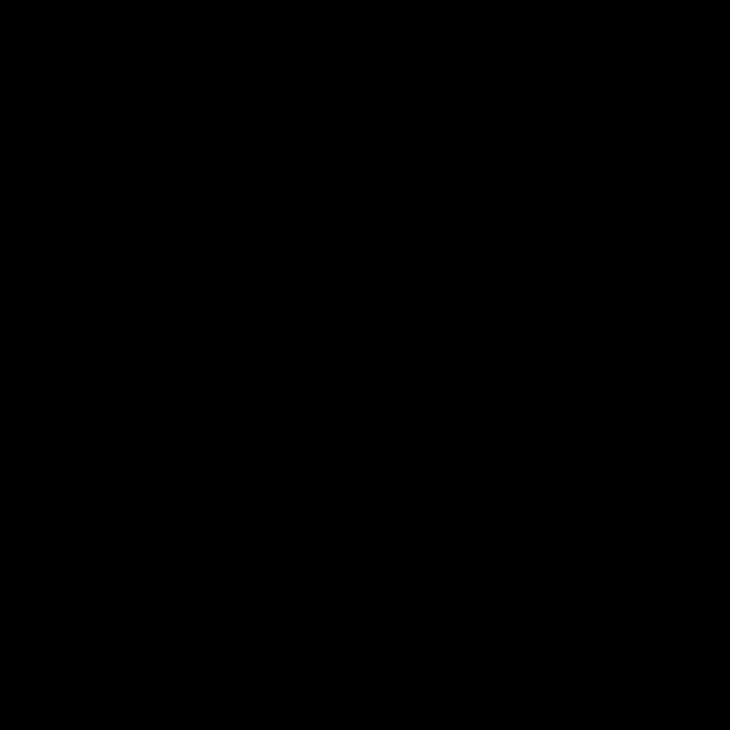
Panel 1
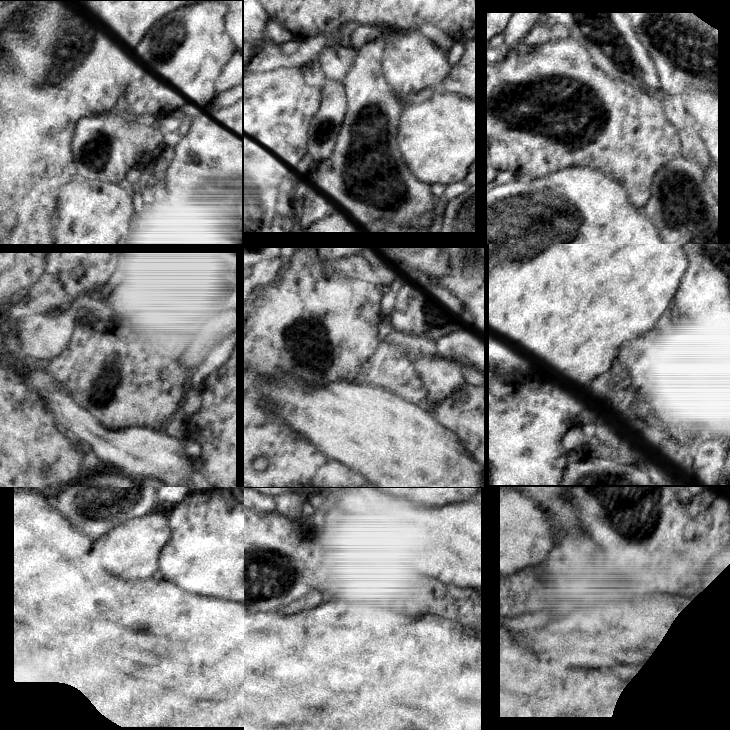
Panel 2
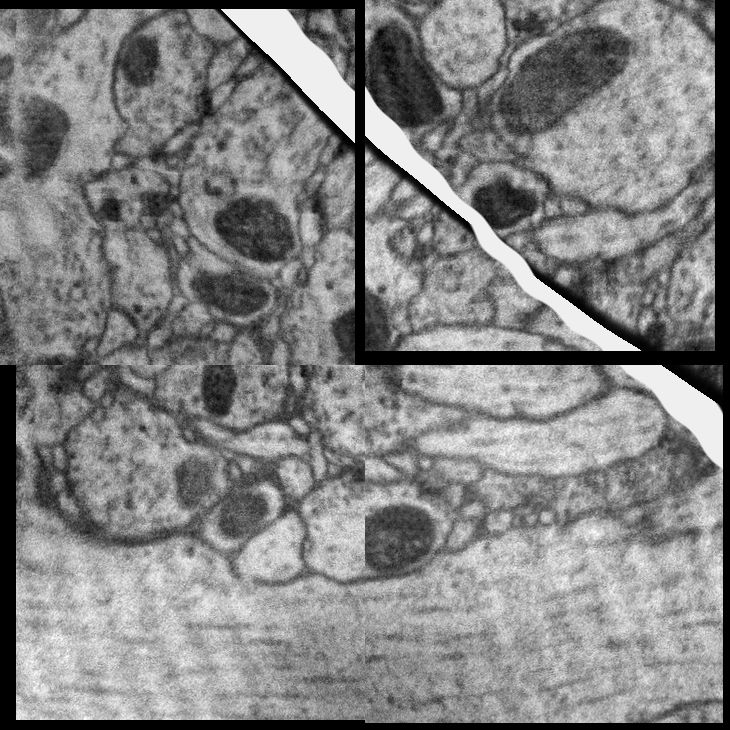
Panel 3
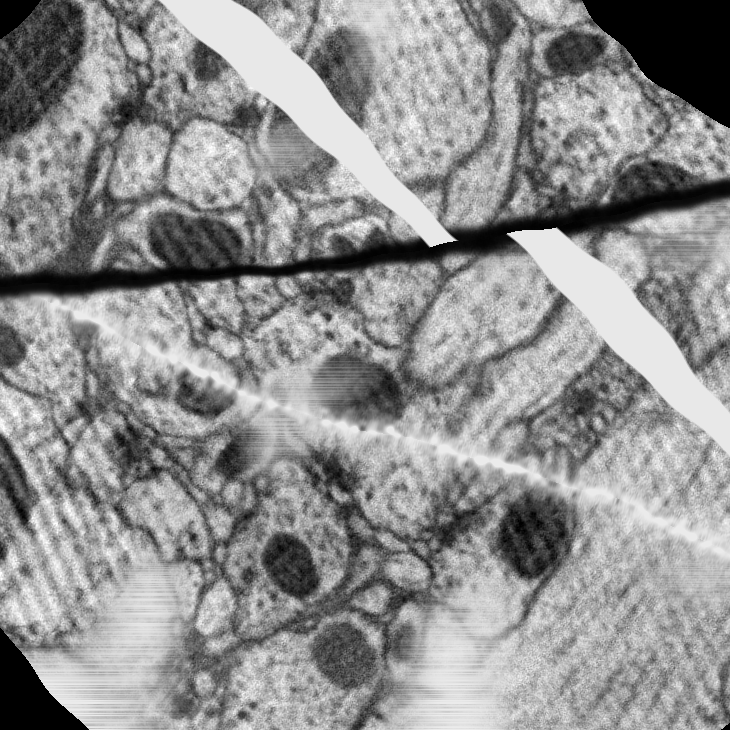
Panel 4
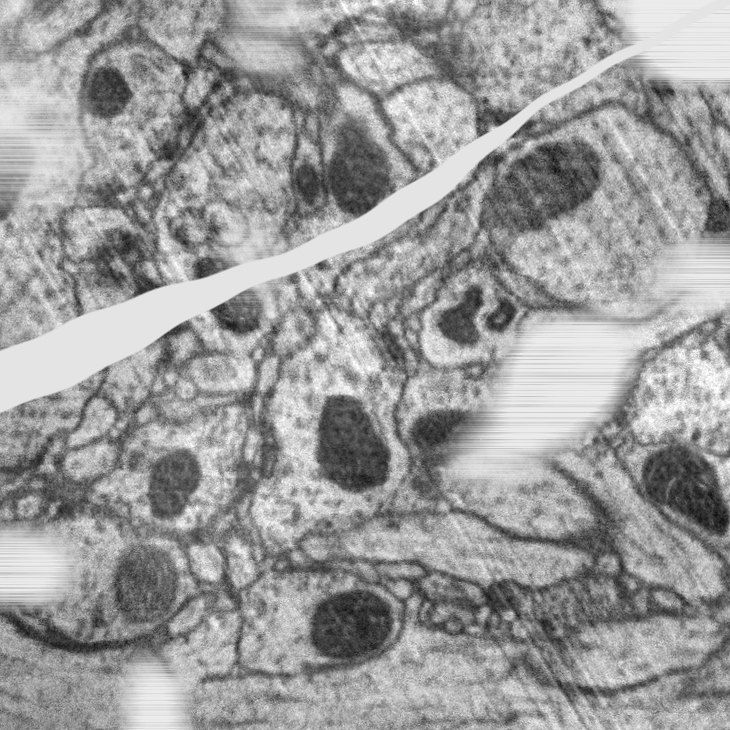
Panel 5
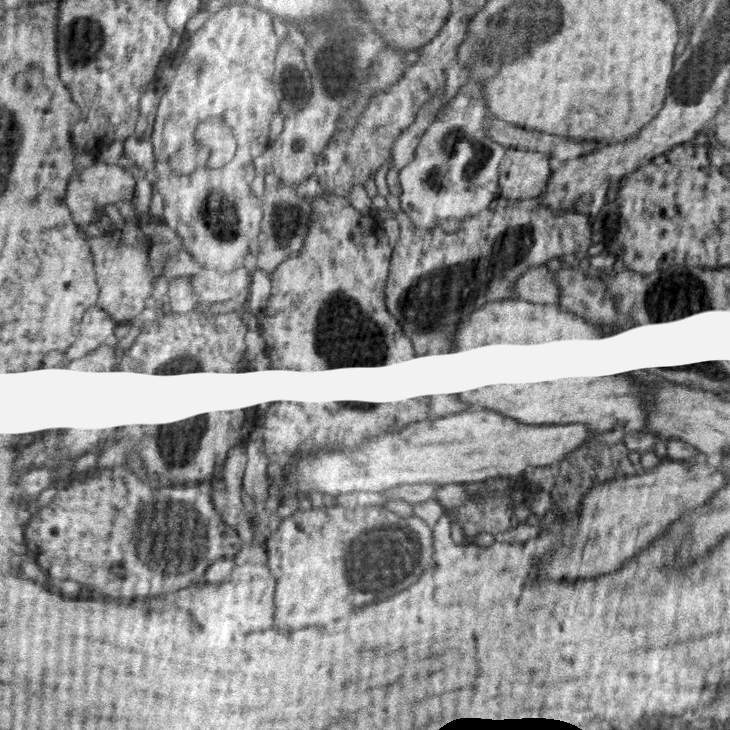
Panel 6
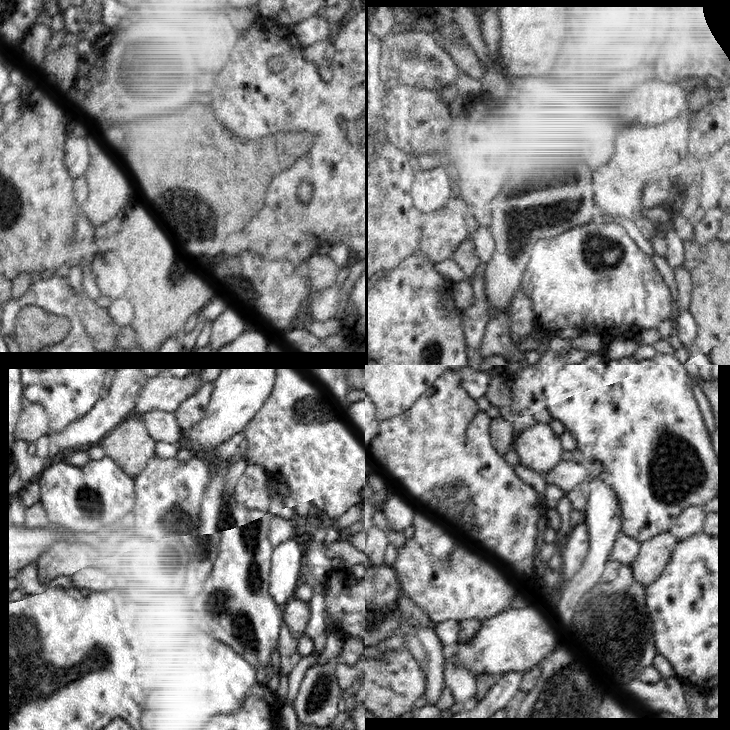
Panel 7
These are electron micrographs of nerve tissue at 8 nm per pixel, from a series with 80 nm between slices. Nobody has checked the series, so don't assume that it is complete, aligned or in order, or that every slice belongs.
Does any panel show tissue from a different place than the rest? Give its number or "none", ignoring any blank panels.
7

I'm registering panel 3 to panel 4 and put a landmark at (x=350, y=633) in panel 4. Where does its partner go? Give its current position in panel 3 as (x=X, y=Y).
(x=212, y=469)

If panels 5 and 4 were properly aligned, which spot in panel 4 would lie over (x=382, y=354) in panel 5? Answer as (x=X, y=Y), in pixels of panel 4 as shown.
(x=316, y=312)

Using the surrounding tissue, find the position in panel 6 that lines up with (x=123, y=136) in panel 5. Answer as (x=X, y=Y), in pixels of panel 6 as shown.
(x=110, y=81)

